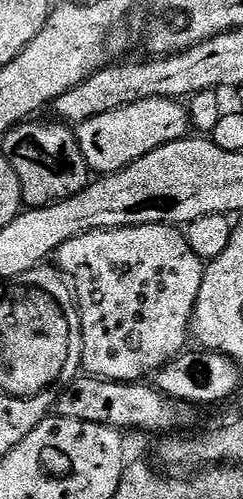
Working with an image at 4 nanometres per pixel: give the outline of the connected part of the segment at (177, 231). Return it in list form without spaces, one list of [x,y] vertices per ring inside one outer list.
[[[147,224],[146,226],[107,228],[107,230],[94,230],[86,234],[78,234],[78,238],[70,238],[70,242],[66,242],[54,253],[54,260],[57,260],[55,263],[58,265],[59,271],[78,285],[75,297],[80,309],[82,338],[84,339],[84,363],[82,368],[87,375],[97,376],[100,380],[121,380],[127,384],[140,382],[151,377],[163,364],[170,362],[189,347],[192,315],[194,314],[194,306],[198,302],[198,290],[202,290],[202,278],[204,277],[206,264],[205,261],[198,258],[198,254],[194,254],[194,250],[190,250],[187,235],[177,225]]]

